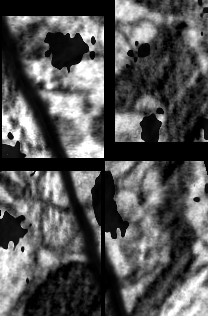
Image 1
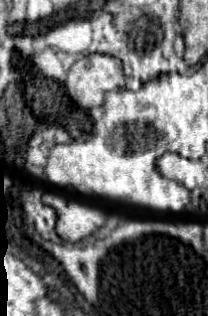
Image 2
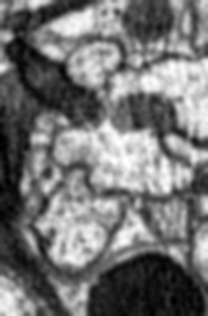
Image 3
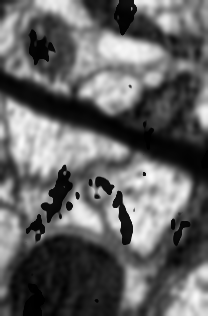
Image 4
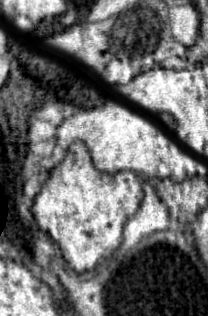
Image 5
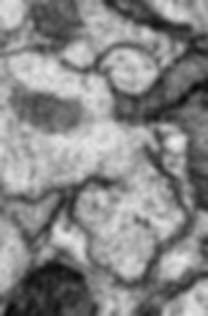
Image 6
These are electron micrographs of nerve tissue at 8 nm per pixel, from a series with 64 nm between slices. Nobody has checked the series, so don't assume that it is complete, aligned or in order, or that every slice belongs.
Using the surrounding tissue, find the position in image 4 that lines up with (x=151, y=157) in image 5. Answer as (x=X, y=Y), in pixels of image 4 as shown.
(x=79, y=141)

